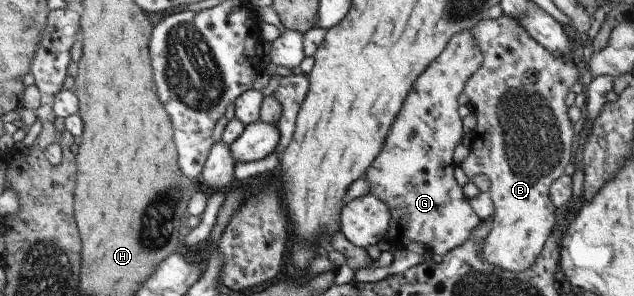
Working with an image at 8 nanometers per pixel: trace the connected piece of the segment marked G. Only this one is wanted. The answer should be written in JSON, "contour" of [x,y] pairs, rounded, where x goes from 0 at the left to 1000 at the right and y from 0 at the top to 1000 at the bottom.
{"contour":[[[743,101],[716,115],[694,182],[669,230],[650,284],[609,453],[601,507],[574,588],[584,632],[580,652],[603,676],[617,713],[615,791],[607,791],[617,838],[628,828],[637,834],[644,814],[653,811],[662,818],[669,848],[677,848],[681,865],[697,865],[727,831],[759,750],[735,686],[727,635],[715,601],[719,557],[713,541],[715,507],[732,459],[727,402],[719,375],[724,361],[719,334],[730,311],[735,270],[751,243],[757,216],[759,179],[744,139]]]}

